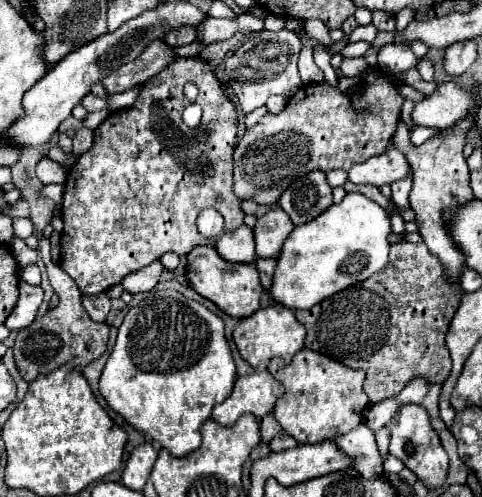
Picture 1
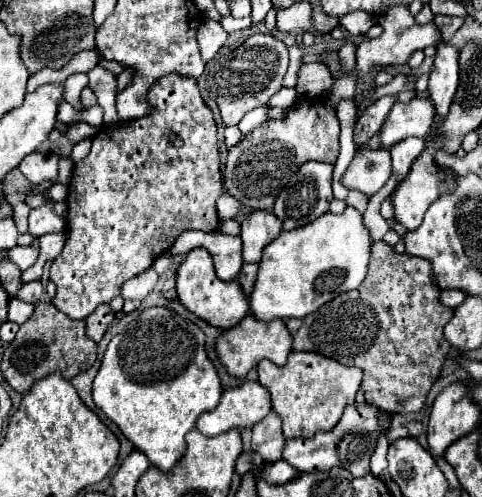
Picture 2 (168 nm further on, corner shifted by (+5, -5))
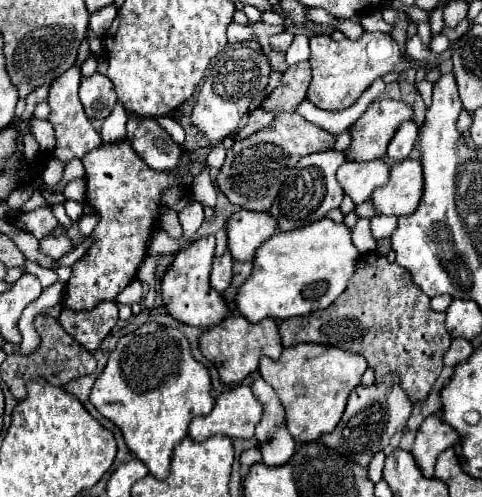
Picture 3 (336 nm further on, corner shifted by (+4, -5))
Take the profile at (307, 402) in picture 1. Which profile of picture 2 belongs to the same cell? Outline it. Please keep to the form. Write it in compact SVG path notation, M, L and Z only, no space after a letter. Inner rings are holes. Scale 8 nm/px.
M291 353L283 367L271 361L261 361L257 365L259 383L265 385L273 399L273 411L283 421L283 435L313 439L315 431L331 431L345 407L355 403L355 393L359 391L363 371L359 367L345 367L335 363L335 359L323 357L319 353Z

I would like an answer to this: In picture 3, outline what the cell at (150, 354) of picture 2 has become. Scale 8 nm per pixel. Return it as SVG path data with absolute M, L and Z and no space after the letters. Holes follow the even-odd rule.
M146 323L118 341L106 369L92 387L90 403L122 431L128 449L148 467L156 479L168 477L170 455L174 447L188 435L190 421L198 415L208 415L214 407L208 369L190 355L188 339L178 329L162 327L158 323Z

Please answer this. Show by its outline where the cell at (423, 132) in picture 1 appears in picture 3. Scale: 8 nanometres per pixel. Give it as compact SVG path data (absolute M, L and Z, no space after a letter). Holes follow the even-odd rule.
M404 121L400 123L396 135L392 137L392 141L388 143L388 157L392 157L394 161L402 161L410 155L410 151L414 149L418 139L418 127L414 121Z

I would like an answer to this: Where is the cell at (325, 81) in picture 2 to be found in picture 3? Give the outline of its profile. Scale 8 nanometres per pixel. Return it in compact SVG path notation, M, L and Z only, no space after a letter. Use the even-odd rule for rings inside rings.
M298 63L296 67L290 67L282 73L280 85L262 101L262 109L270 113L282 113L282 111L294 111L302 99L306 99L310 83L310 65Z

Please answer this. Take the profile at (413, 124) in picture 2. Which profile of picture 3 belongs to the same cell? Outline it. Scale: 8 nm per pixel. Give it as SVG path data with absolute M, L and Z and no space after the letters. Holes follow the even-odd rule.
M394 99L374 101L350 127L352 141L346 149L348 161L372 161L384 157L392 135L406 119L412 119L410 105Z

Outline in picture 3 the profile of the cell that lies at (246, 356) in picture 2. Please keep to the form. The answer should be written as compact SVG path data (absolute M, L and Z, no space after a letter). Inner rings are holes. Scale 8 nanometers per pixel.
M236 313L228 315L222 323L214 327L206 327L198 339L198 347L202 355L216 365L220 381L224 385L240 383L244 377L254 373L258 369L258 361L262 355L278 359L282 353L280 331L274 319L264 319L260 323L248 323L242 315L236 315Z

